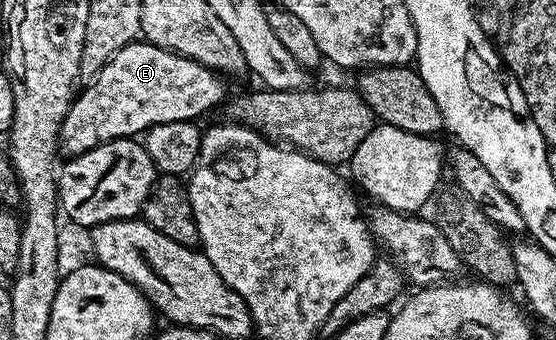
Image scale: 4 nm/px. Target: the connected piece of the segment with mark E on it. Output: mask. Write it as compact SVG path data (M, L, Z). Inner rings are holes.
M135 40L127 44L124 48L120 48L120 52L116 52L116 56L112 56L112 60L103 68L93 82L85 87L86 91L79 93L74 99L74 103L70 106L68 116L64 116L64 124L62 125L62 136L60 139L60 150L63 155L73 156L75 154L83 154L92 148L96 148L105 142L111 142L117 138L134 138L135 136L145 135L147 130L151 130L156 124L172 124L173 122L194 122L198 120L201 114L209 112L213 106L221 107L227 101L228 93L226 94L226 86L223 75L216 70L210 70L204 64L200 64L191 58L185 58L179 54L174 54L170 50L165 50L159 46L154 46L145 40Z

